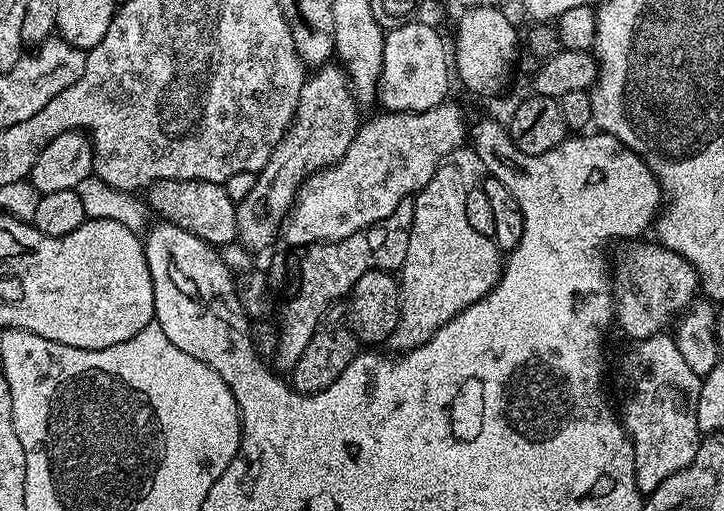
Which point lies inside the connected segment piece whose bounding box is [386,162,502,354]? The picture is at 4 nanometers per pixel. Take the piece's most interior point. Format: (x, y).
(449, 265)

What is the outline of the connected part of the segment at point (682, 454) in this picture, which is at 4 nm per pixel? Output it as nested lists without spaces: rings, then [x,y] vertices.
[[[661,334],[629,343],[619,353],[618,360],[626,360],[634,350],[636,354],[630,360],[634,364],[626,364],[632,370],[628,372],[628,386],[632,384],[634,394],[628,398],[632,400],[628,414],[632,422],[642,424],[642,440],[638,440],[638,454],[634,454],[640,458],[634,458],[634,462],[638,462],[636,481],[640,491],[647,494],[658,490],[675,472],[690,466],[700,448],[702,433],[696,421],[696,407],[702,378],[690,370],[671,335]]]

